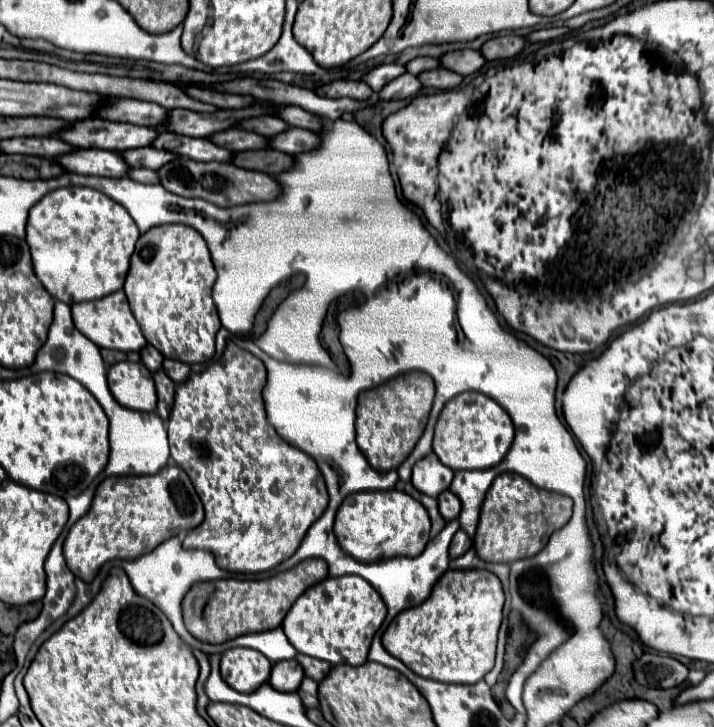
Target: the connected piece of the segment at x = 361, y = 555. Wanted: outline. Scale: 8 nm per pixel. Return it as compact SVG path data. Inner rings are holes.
M399 490L349 494L335 516L335 536L339 546L359 562L377 562L393 556L415 558L425 550L429 530L431 520L423 504Z

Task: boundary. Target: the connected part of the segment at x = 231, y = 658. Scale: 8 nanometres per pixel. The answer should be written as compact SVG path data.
M231 648L221 656L221 676L237 692L253 692L269 680L271 662L257 650Z

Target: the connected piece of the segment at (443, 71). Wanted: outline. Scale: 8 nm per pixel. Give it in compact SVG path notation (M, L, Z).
M435 68L435 70L421 72L417 78L421 80L421 84L425 88L437 88L437 90L457 88L463 82L463 76L461 74L457 74L453 70L447 70L447 68Z

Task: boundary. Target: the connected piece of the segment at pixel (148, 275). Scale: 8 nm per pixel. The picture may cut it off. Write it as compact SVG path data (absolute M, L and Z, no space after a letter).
M163 224L155 226L149 232L141 234L137 240L135 252L131 256L131 268L125 280L125 294L129 300L129 306L133 310L133 316L137 318L143 336L147 342L159 352L163 352L165 358L175 358L185 364L199 364L215 354L215 334L221 328L217 308L211 298L211 288L215 282L215 268L211 264L207 242L199 232L195 232L191 226L183 224Z

